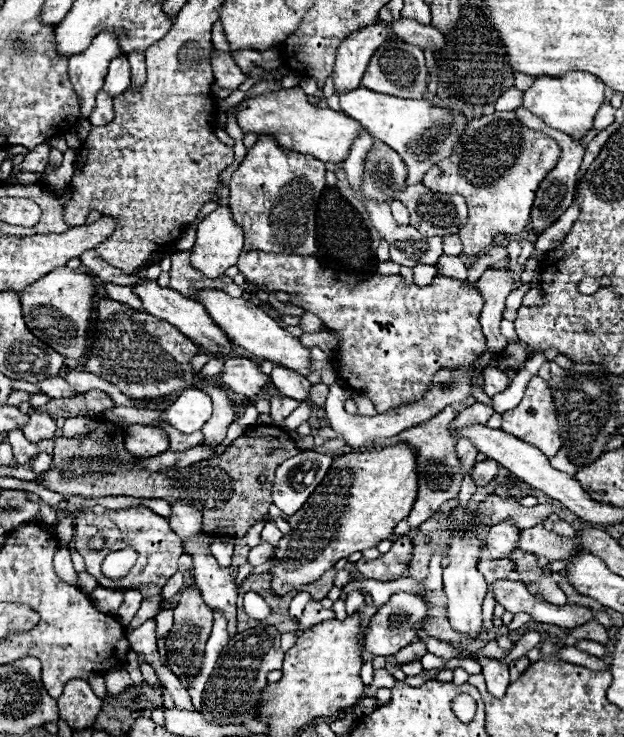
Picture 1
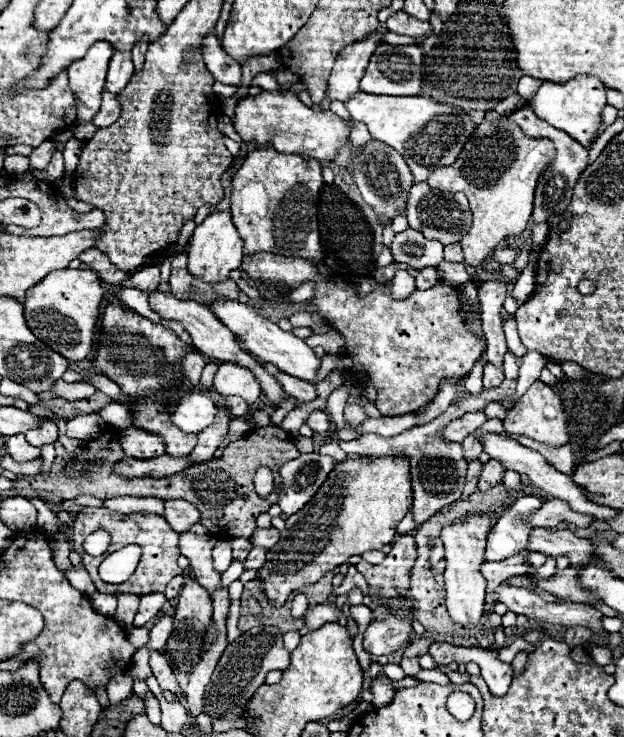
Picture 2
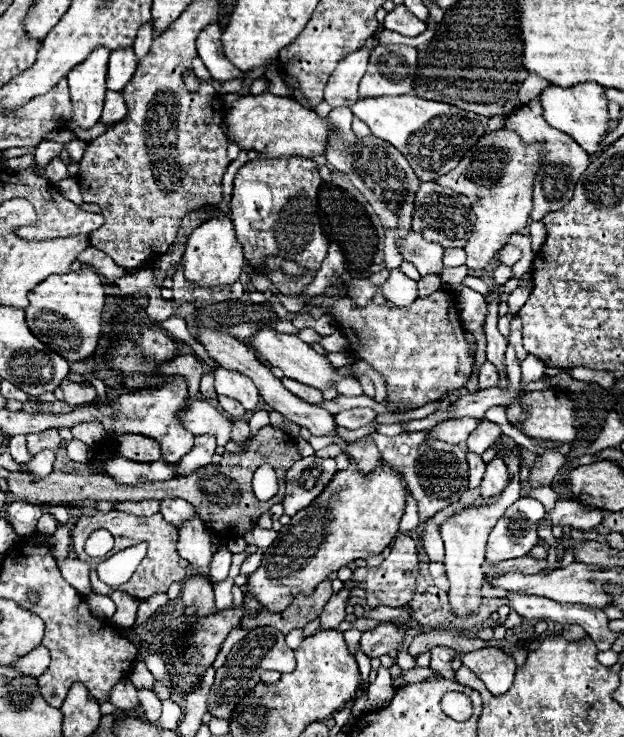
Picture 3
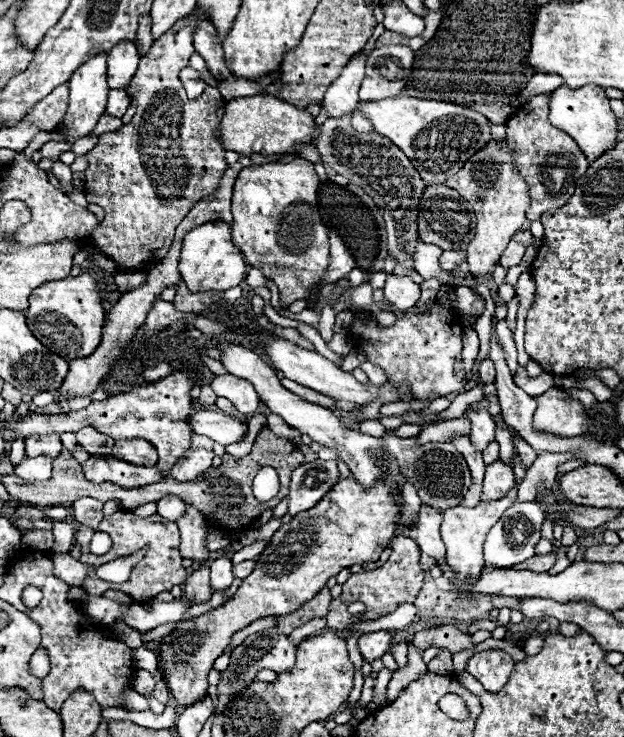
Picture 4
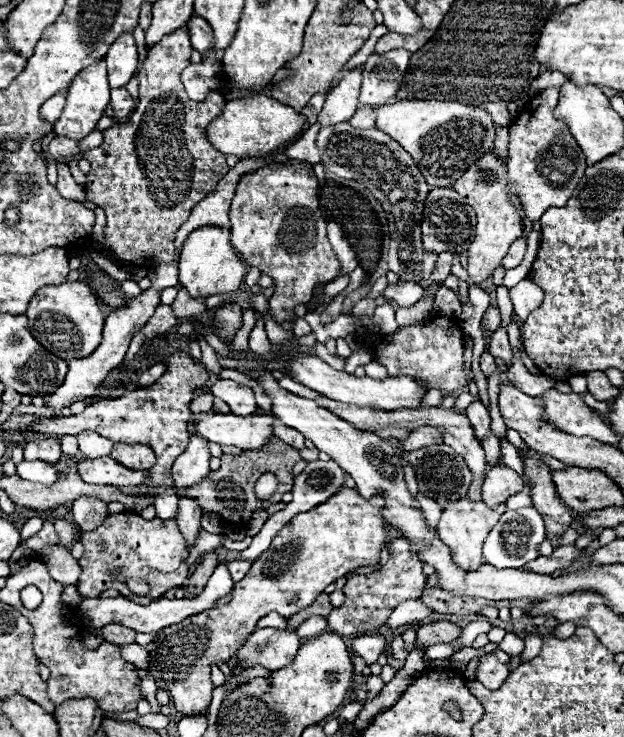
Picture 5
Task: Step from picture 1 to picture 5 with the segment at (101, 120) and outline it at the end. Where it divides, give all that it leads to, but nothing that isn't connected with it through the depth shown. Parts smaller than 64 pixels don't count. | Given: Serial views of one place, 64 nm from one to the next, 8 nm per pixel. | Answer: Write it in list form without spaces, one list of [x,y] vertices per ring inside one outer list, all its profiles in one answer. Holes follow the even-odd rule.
[[[116,88],[116,90],[112,90],[112,106],[114,106],[114,112],[116,112],[116,118],[126,118],[132,110],[134,110],[134,106],[136,106],[136,102],[134,102],[134,98],[128,94],[128,90],[126,88]]]

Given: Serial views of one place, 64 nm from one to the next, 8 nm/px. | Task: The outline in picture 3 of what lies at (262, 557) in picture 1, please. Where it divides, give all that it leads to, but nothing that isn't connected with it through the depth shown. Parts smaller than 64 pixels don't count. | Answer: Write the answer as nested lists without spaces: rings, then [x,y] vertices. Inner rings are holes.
[[[256,552],[256,554],[248,556],[246,562],[240,566],[240,574],[252,574],[260,566],[260,560],[262,560],[262,552]]]

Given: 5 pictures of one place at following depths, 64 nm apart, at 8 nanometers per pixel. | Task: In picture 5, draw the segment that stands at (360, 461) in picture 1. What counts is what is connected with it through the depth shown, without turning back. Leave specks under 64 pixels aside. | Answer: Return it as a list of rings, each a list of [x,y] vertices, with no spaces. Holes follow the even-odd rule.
[[[344,486],[330,500],[298,514],[278,532],[270,548],[252,562],[246,578],[234,584],[228,604],[166,626],[154,636],[146,646],[150,656],[146,672],[156,680],[160,690],[170,694],[174,708],[182,716],[208,712],[214,690],[210,678],[212,666],[238,656],[240,646],[256,630],[260,618],[270,612],[278,612],[284,618],[294,616],[298,610],[310,606],[328,584],[352,574],[356,568],[374,566],[380,560],[380,550],[388,536],[386,522],[380,516],[382,506],[380,496],[364,500],[358,490]]]

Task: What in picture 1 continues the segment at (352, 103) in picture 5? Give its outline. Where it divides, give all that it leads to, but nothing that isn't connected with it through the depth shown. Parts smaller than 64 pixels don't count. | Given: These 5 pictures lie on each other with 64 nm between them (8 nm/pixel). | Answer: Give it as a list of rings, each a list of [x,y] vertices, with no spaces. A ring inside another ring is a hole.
[[[374,24],[354,32],[350,38],[346,38],[346,42],[340,44],[332,72],[334,94],[342,94],[342,90],[354,90],[354,86],[360,86],[362,74],[366,72],[374,50],[378,50],[390,34],[390,26]]]

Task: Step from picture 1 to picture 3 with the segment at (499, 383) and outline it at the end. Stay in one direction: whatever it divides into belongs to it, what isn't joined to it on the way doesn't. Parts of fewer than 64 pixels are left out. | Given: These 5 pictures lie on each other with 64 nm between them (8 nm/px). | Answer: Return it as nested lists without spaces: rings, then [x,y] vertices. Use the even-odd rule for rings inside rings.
[[[484,362],[484,364],[480,366],[480,376],[478,376],[478,378],[480,378],[480,380],[478,380],[478,390],[496,386],[496,382],[498,382],[498,370],[496,370],[496,366],[490,364],[490,362]]]

